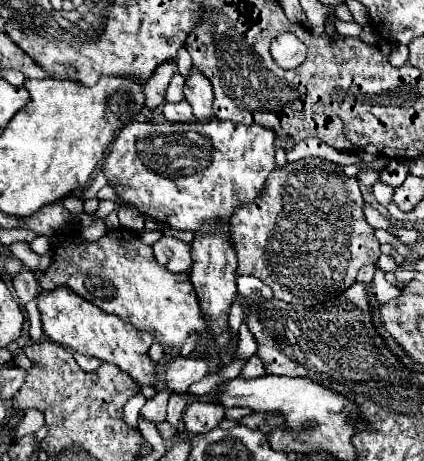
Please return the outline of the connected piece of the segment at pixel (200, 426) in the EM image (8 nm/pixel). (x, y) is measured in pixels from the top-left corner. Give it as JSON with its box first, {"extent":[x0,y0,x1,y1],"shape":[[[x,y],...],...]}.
{"extent":[182,401,224,433],"shape":[[[194,401],[186,407],[182,423],[186,427],[186,431],[190,433],[208,433],[212,431],[218,421],[224,419],[224,407],[218,403],[202,403],[202,401]]]}

